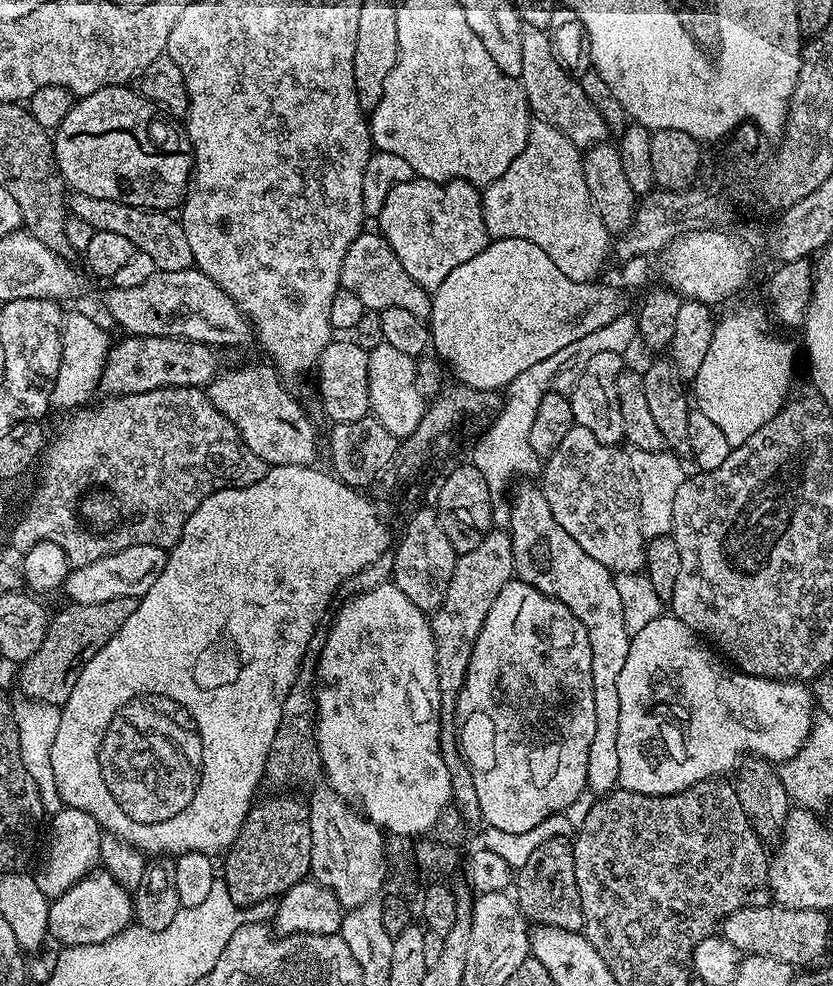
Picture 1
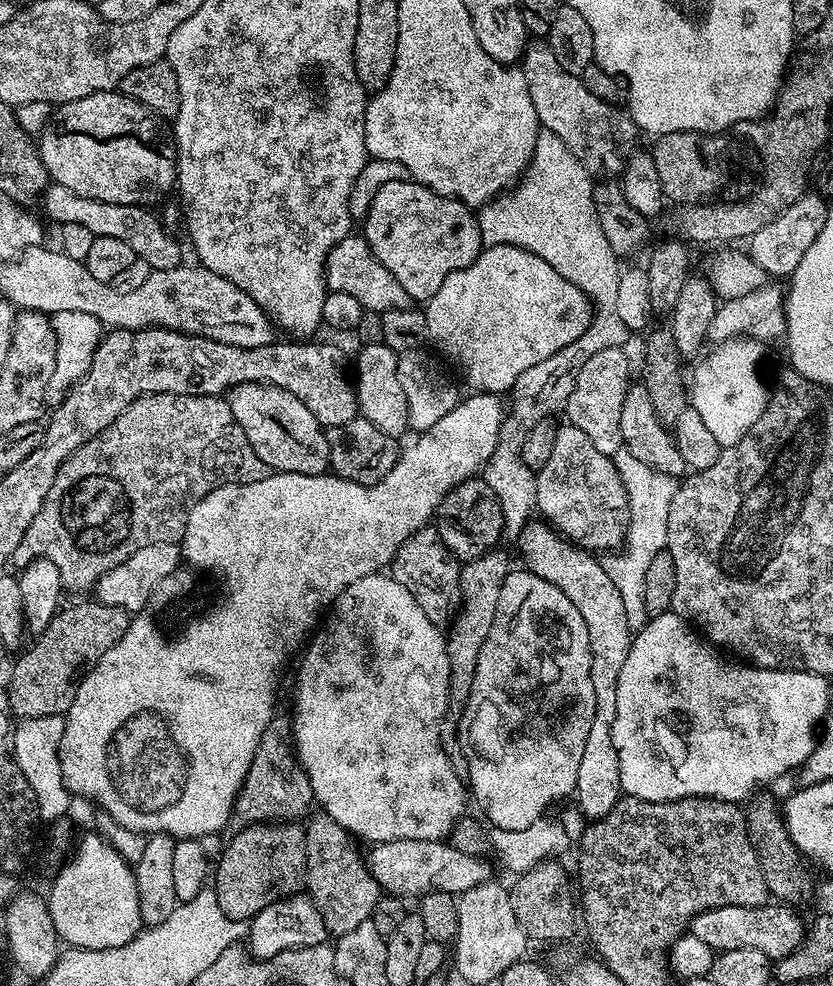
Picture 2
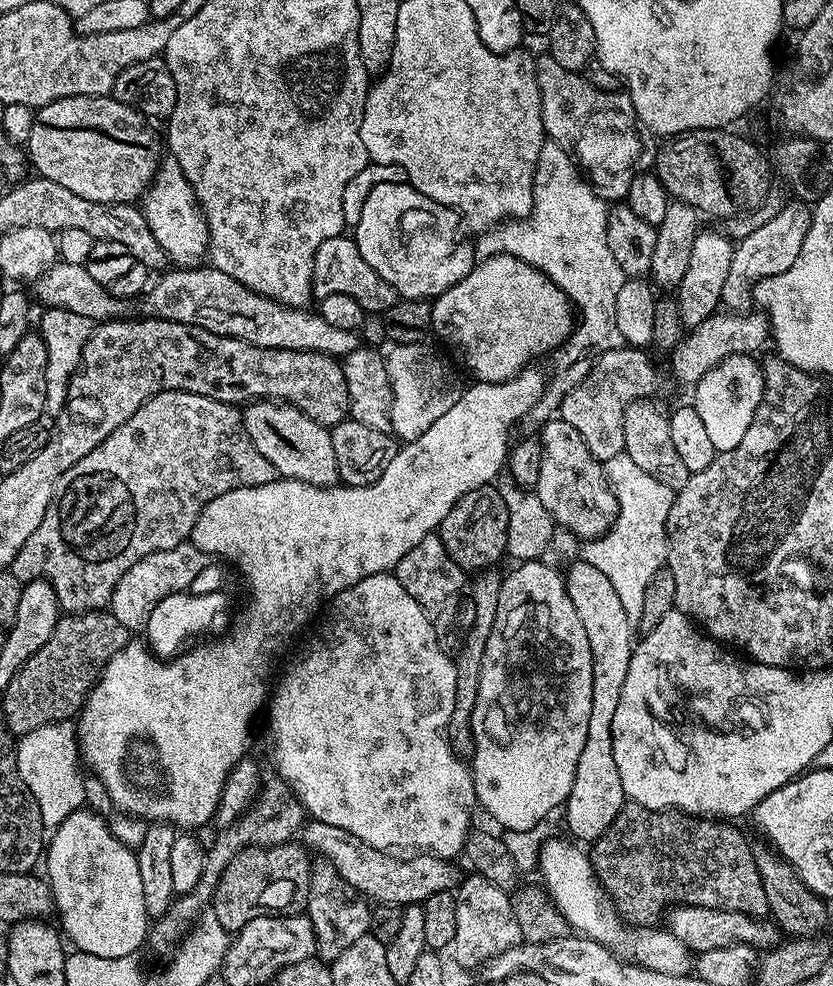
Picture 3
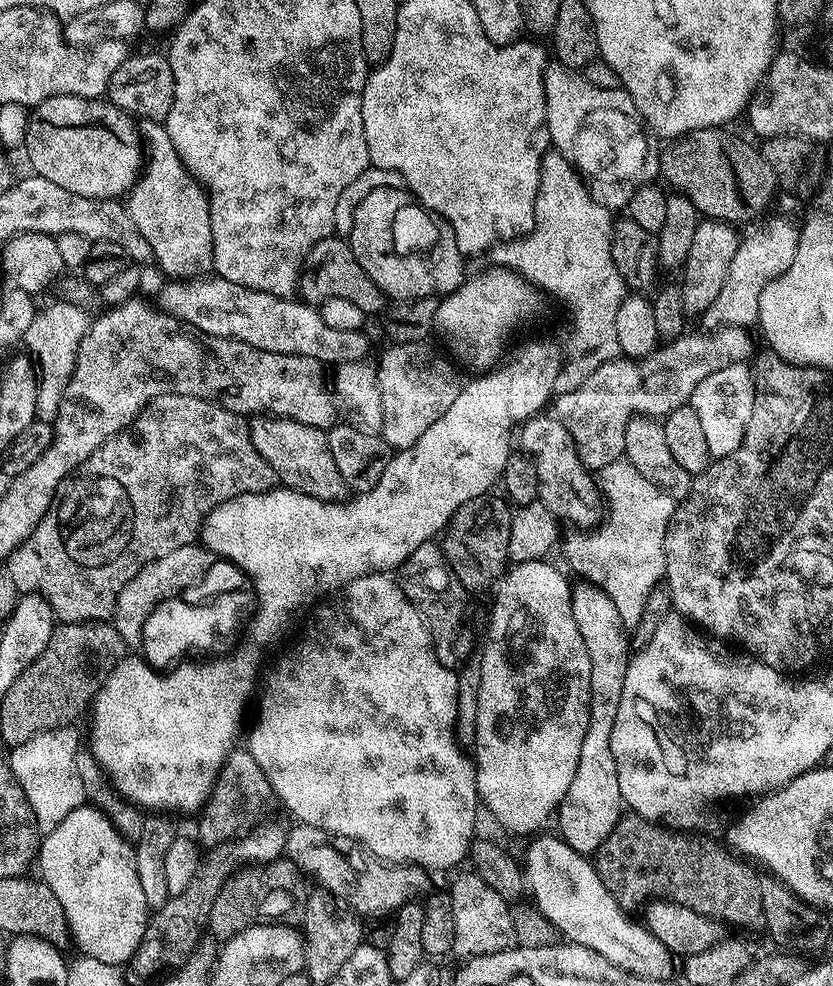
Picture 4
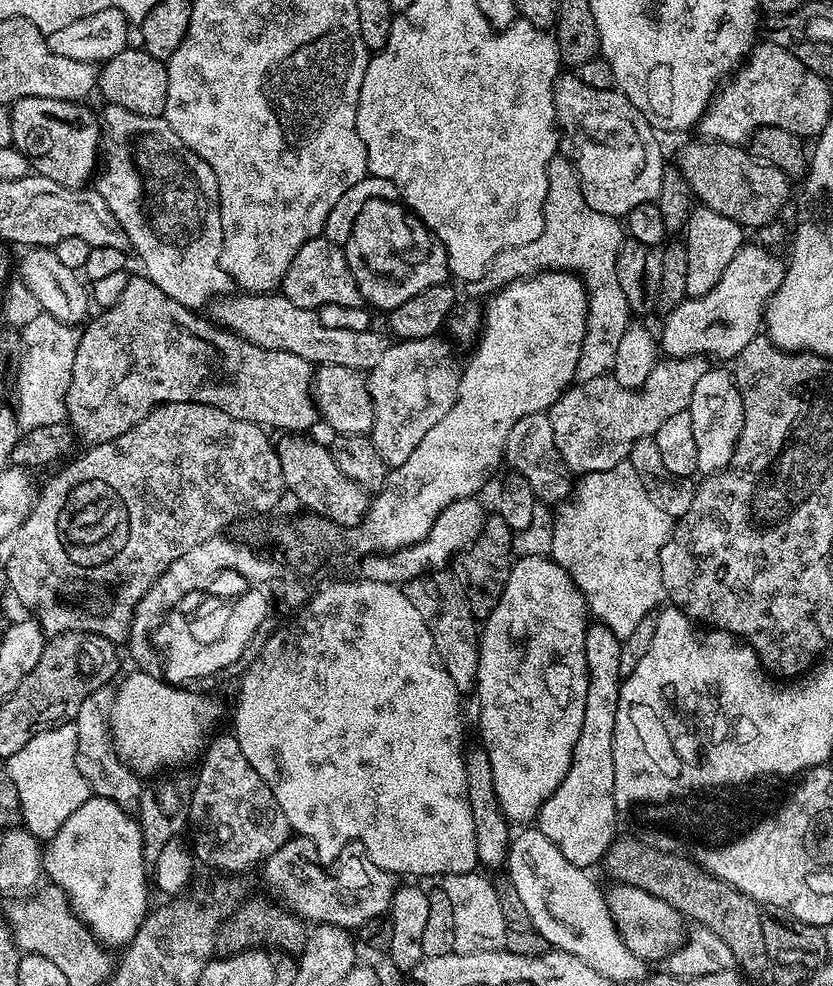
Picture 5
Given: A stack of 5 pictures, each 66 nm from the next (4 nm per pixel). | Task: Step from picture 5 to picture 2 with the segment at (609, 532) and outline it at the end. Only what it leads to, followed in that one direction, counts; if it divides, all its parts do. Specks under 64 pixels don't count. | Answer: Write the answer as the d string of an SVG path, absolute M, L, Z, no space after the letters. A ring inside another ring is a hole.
M623 446L616 451L614 463L624 489L628 491L628 532L624 536L622 550L605 555L602 563L606 574L610 574L610 582L614 582L614 586L618 586L618 594L622 594L628 627L639 630L650 619L646 603L643 602L646 570L649 569L650 560L668 547L668 515L670 502L674 502L677 481L646 466L646 462L638 462L638 458L634 458L634 454L630 454Z

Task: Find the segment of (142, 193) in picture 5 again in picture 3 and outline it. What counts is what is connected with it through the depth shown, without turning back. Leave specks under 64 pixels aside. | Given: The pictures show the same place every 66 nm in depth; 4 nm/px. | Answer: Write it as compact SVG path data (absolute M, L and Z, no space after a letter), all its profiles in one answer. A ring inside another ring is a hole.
M165 158L159 161L156 179L148 185L142 196L142 211L150 226L150 234L154 234L165 257L171 263L173 260L176 268L197 267L207 257L208 227L204 211L200 209L194 190L176 160Z

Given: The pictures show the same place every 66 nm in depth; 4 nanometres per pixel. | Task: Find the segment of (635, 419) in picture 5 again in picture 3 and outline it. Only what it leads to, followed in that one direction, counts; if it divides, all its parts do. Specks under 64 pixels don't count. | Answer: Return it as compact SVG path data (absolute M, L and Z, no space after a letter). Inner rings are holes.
M752 310L747 314L727 315L717 314L706 318L697 328L691 329L672 349L670 353L672 372L682 383L695 386L709 370L717 368L726 357L737 354L756 354L764 343L769 343L768 317L763 311ZM627 346L602 353L560 404L559 419L570 422L570 426L582 434L595 460L603 462L624 451L622 426L625 406L636 400L652 398L660 388L660 376L644 355L641 349Z

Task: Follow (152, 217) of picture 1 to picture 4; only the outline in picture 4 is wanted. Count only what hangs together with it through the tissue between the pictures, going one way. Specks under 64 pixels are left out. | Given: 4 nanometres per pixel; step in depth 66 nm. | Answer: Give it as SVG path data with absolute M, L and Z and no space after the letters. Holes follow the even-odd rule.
M50 186L50 215L48 215L48 236L60 236L64 232L82 234L90 241L105 240L122 246L125 257L136 260L152 260L152 251L142 238L137 221L127 207L120 205L119 199L99 200L98 198L82 198L78 194L70 194L70 190L62 190L62 186Z

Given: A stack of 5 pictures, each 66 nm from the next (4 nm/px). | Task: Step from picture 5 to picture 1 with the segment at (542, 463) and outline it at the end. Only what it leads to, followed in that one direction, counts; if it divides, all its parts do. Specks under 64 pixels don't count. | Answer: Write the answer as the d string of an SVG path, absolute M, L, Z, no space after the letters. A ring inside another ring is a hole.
M573 426L558 442L558 450L547 457L542 464L542 487L546 502L550 502L550 510L554 518L594 558L594 562L602 562L613 574L636 574L645 567L646 537L640 529L640 505L636 499L636 480L628 465L628 456L620 453L619 447L598 442L590 430Z

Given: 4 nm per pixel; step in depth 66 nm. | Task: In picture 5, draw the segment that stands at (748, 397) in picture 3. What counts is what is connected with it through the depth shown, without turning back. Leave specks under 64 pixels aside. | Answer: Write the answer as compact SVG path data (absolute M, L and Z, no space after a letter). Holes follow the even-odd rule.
M709 367L705 370L694 386L687 412L694 422L694 440L698 445L697 473L721 472L734 454L744 421L744 407L735 375L724 368Z

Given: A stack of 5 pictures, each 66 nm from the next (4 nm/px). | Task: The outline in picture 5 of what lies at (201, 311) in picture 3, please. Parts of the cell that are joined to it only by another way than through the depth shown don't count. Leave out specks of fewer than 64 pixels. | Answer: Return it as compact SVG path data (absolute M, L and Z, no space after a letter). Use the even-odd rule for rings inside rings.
M225 294L211 301L211 308L211 319L221 328L238 333L259 348L298 354L298 358L306 358L306 362L314 366L346 366L364 374L375 366L390 345L387 335L379 336L372 328L338 330L334 326L322 326L319 315L313 309L294 306L294 302L290 302L282 294Z

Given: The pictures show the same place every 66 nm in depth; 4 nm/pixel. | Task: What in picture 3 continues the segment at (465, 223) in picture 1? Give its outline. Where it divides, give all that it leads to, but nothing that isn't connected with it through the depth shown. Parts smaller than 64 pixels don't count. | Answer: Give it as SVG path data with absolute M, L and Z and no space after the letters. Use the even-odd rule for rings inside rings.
M382 182L362 202L354 239L366 266L381 276L397 297L431 301L466 278L478 263L475 247L460 241L456 224L458 228L457 213L426 198L411 184Z

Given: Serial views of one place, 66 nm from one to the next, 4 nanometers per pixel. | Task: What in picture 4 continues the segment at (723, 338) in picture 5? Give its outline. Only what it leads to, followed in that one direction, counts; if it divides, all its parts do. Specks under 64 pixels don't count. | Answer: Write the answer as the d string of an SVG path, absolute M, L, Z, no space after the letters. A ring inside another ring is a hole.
M772 220L761 226L757 232L752 232L741 239L738 250L734 254L734 262L730 262L730 274L726 274L726 284L722 292L714 298L711 311L724 312L723 323L740 329L747 329L756 319L761 319L762 309L760 295L770 282L774 282L794 262L794 254L798 250L800 233L797 225L788 220Z

